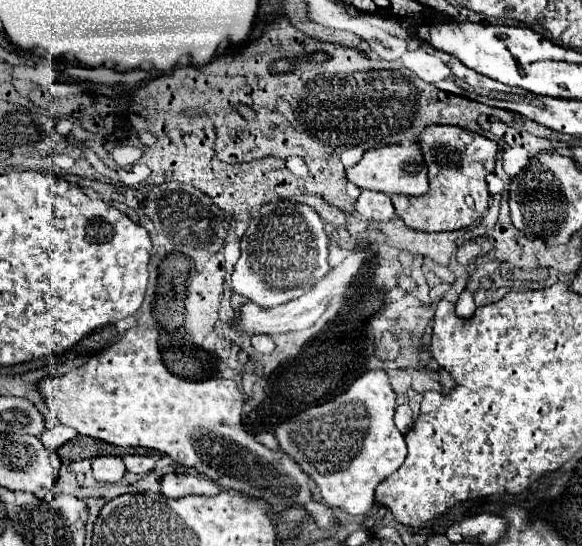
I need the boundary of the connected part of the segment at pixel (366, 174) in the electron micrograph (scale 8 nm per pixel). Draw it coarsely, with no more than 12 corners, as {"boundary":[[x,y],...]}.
{"boundary":[[418,144],[364,152],[346,178],[364,190],[422,196]]}

